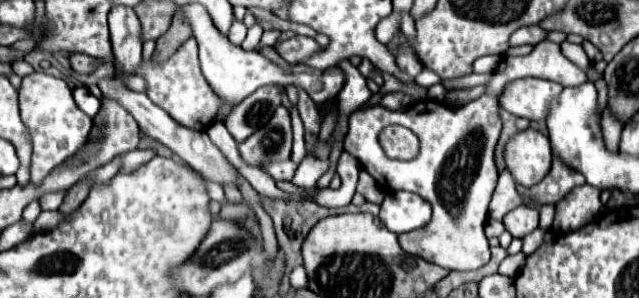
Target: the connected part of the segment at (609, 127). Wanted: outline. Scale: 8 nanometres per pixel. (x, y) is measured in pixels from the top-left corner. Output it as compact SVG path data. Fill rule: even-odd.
M605 109L603 111L603 119L601 119L601 129L603 129L603 141L605 141L605 147L609 151L617 151L617 145L619 145L619 135L621 135L621 129L623 125L617 123L609 111Z

